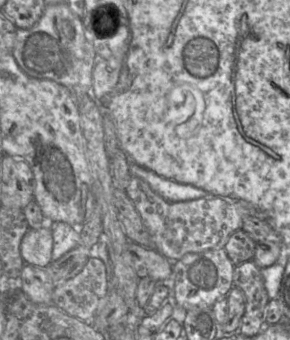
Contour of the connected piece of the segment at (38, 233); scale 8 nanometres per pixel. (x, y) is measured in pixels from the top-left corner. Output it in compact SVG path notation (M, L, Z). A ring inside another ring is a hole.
M46 223L40 228L29 228L21 240L20 254L25 264L46 268L51 262L53 249L53 238L49 224Z

